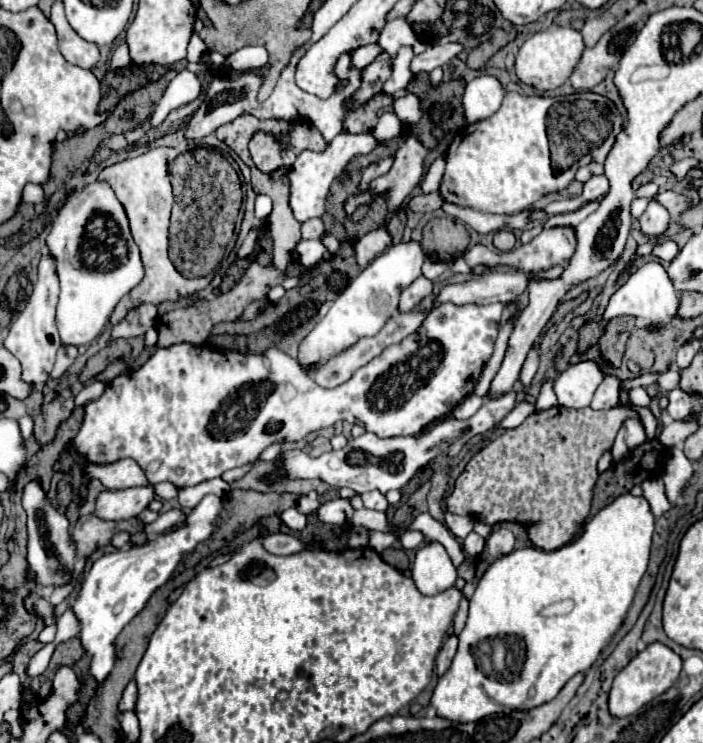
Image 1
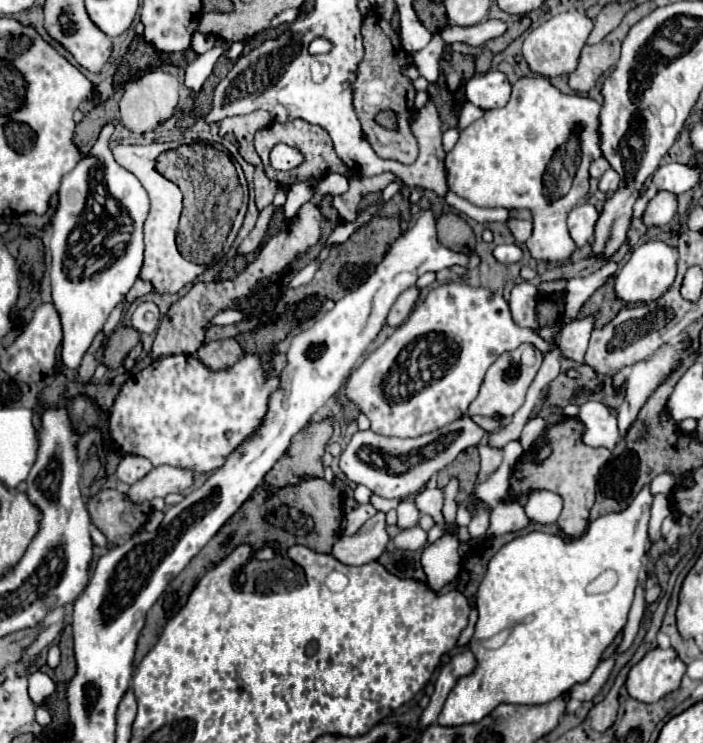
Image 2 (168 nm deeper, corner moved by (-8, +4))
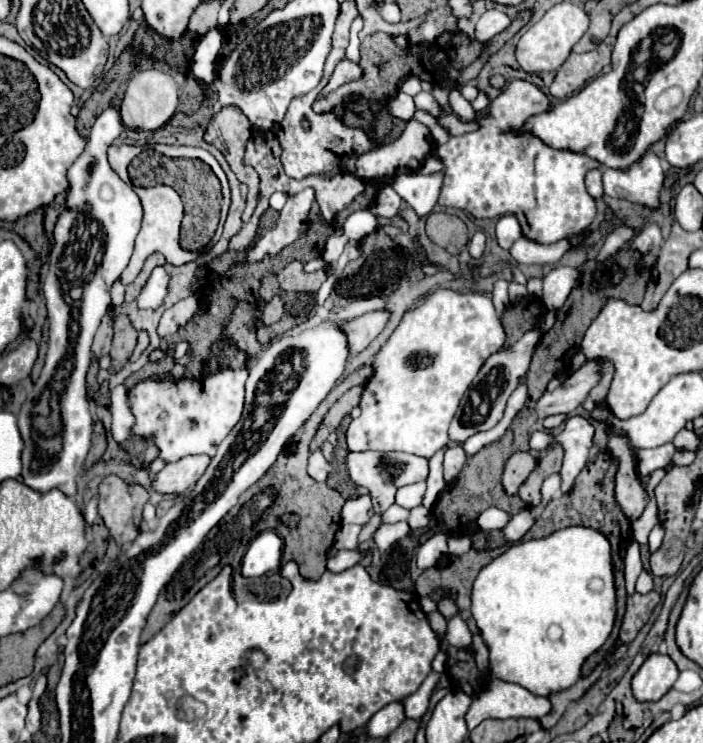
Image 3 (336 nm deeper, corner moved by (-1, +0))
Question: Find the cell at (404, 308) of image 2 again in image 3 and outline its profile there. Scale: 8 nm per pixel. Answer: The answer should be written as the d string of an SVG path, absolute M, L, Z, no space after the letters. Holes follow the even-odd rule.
M371 311L357 319L347 321L347 333L351 333L351 355L363 351L385 327L391 311Z

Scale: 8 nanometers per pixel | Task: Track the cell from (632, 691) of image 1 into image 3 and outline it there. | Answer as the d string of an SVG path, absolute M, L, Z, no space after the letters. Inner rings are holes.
M653 653L631 679L633 697L641 703L659 701L677 681L679 671L669 655Z

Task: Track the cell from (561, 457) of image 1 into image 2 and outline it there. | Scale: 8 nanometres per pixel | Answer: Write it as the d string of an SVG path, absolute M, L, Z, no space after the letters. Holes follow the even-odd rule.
M568 417L560 425L550 427L550 431L548 431L548 439L552 441L550 459L546 459L542 465L534 463L534 453L540 449L540 443L542 443L542 441L538 441L534 451L522 455L518 467L514 469L514 473L510 477L510 491L508 491L508 497L516 497L518 493L530 495L532 491L538 491L538 489L548 489L548 491L558 493L564 499L564 509L558 517L558 525L568 537L578 537L584 533L584 529L588 525L588 513L594 505L600 469L604 467L604 463L610 457L610 449L604 449L604 447L592 449L592 447L584 445L582 431L584 431L582 425L574 417Z

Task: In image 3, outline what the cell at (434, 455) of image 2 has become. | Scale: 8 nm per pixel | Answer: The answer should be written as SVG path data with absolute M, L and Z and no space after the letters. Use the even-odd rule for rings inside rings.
M349 451L345 465L347 465L347 471L349 471L349 479L355 485L365 487L369 491L369 495L373 497L375 513L379 513L379 515L395 503L395 493L397 493L399 487L425 481L427 475L429 475L429 459L427 457L419 457L419 455L413 455L413 453L403 453L403 451L391 451L391 453Z

